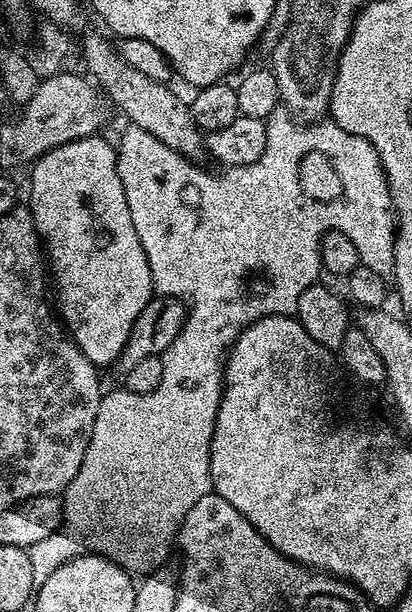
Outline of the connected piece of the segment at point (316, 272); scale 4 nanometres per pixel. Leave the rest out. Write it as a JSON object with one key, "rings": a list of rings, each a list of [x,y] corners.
{"rings":[[[278,110],[267,121],[267,147],[259,162],[251,162],[251,166],[225,168],[222,176],[216,176],[205,168],[200,168],[190,157],[181,156],[171,146],[165,146],[155,138],[155,134],[147,134],[139,126],[129,124],[122,134],[121,141],[116,141],[117,169],[123,182],[123,194],[127,194],[127,210],[131,210],[131,222],[135,222],[135,234],[139,234],[139,242],[147,254],[147,262],[151,270],[154,289],[165,298],[186,298],[187,315],[185,325],[179,330],[175,342],[161,356],[163,362],[163,382],[151,394],[135,394],[118,390],[106,391],[101,397],[99,414],[95,414],[95,426],[91,430],[91,442],[87,442],[87,454],[83,454],[83,466],[79,466],[79,474],[65,489],[63,503],[65,517],[61,529],[51,538],[43,538],[43,542],[35,542],[28,548],[31,558],[31,570],[35,570],[35,581],[40,582],[51,578],[63,562],[74,560],[80,556],[102,556],[115,562],[123,571],[144,578],[160,569],[161,564],[169,556],[169,543],[178,539],[187,517],[193,507],[199,504],[204,496],[210,495],[211,481],[209,479],[209,447],[215,430],[215,418],[221,401],[221,389],[225,386],[225,357],[237,335],[249,324],[255,323],[264,316],[293,316],[297,311],[299,294],[307,290],[307,286],[318,283],[322,275],[321,239],[325,233],[335,231],[347,234],[351,242],[355,242],[355,250],[361,255],[361,262],[368,264],[375,274],[386,278],[393,274],[393,242],[395,239],[395,209],[393,199],[389,197],[389,182],[385,179],[385,171],[381,168],[381,159],[373,149],[373,144],[347,130],[343,130],[332,119],[325,118],[320,122],[298,122],[288,111]]]}

